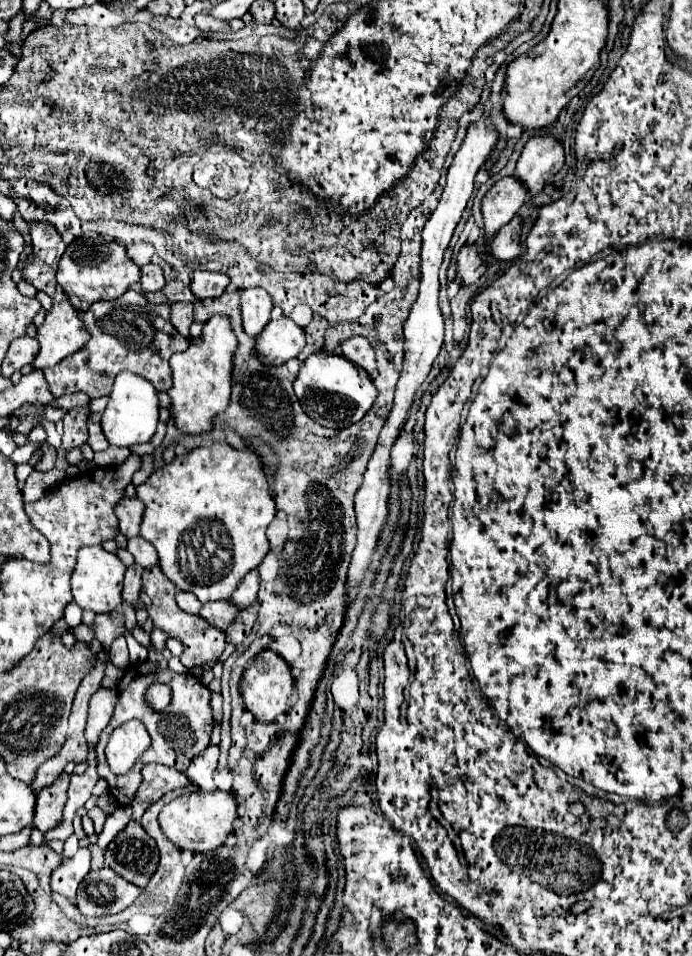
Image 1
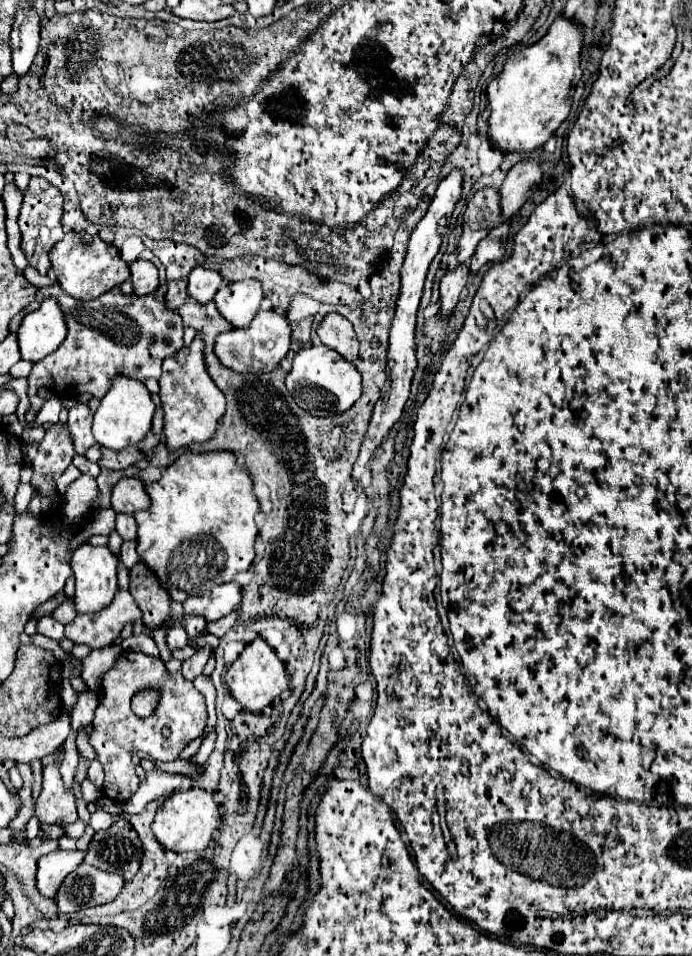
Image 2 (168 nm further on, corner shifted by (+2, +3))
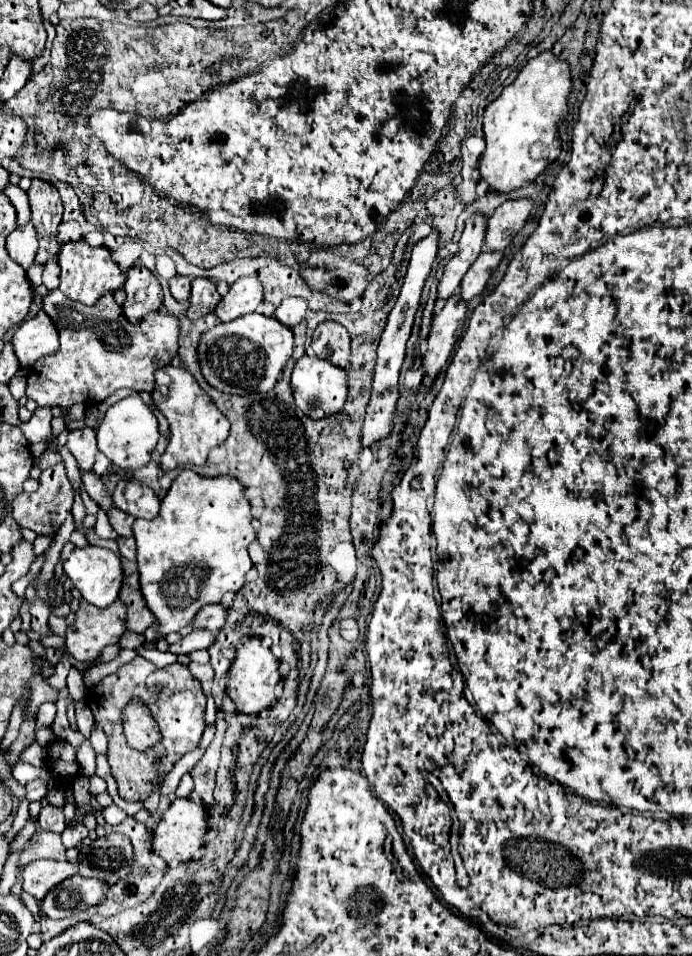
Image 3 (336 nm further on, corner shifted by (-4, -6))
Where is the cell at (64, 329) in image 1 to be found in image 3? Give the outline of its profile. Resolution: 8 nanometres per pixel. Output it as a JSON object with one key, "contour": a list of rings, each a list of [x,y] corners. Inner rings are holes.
{"contour":[[[41,309],[33,319],[27,319],[15,331],[11,345],[21,367],[29,369],[43,355],[55,353],[59,349],[59,335],[53,321]]]}

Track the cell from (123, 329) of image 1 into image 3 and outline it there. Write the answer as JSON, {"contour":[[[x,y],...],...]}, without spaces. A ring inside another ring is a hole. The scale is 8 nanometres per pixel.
{"contour":[[[51,289],[43,297],[43,311],[55,323],[61,341],[59,351],[39,359],[27,375],[27,397],[41,407],[59,407],[65,411],[75,403],[101,403],[117,389],[151,393],[155,389],[155,371],[169,365],[179,349],[177,317],[155,311],[133,325],[109,293],[99,303],[87,307],[67,299],[59,289]]]}

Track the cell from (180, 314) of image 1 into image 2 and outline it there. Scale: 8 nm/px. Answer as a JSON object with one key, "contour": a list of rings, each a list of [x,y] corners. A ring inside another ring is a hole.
{"contour":[[[173,280],[169,282],[169,290],[165,294],[165,304],[167,308],[171,308],[173,312],[177,312],[185,300],[189,298],[189,292],[187,292],[187,280]]]}

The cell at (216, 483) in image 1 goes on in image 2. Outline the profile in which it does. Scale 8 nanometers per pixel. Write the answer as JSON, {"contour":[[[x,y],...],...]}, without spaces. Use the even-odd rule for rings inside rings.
{"contour":[[[185,452],[171,466],[167,466],[157,482],[143,482],[151,498],[151,506],[145,512],[137,512],[137,552],[141,560],[157,574],[159,582],[169,588],[169,594],[177,602],[185,602],[189,596],[199,596],[211,586],[231,582],[235,574],[247,570],[255,560],[255,540],[259,528],[255,514],[259,512],[259,500],[253,494],[251,476],[237,464],[233,452]]]}

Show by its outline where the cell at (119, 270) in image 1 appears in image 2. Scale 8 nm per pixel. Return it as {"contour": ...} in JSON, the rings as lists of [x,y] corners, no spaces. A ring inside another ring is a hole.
{"contour":[[[85,230],[67,232],[65,238],[53,246],[49,258],[59,286],[77,300],[99,298],[111,288],[121,286],[129,278],[129,264],[121,260],[119,250],[111,244],[105,244],[97,234],[89,234]]]}

